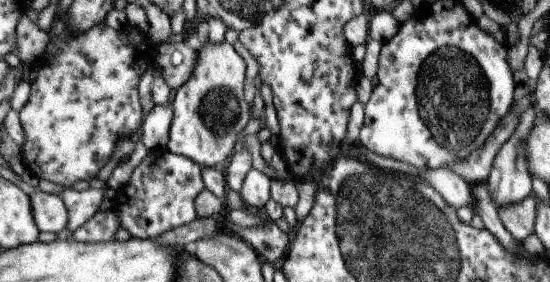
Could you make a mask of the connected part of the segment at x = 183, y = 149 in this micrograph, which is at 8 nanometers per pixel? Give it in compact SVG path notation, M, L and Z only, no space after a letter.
M224 41L204 44L197 52L191 76L174 92L172 121L164 149L192 160L200 168L220 167L249 120L248 106L243 98L246 64Z

